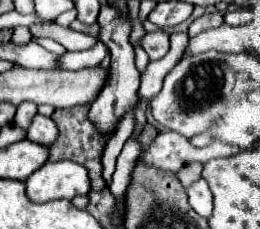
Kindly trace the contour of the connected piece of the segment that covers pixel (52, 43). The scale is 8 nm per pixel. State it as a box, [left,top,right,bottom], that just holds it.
[30,38,66,57]

